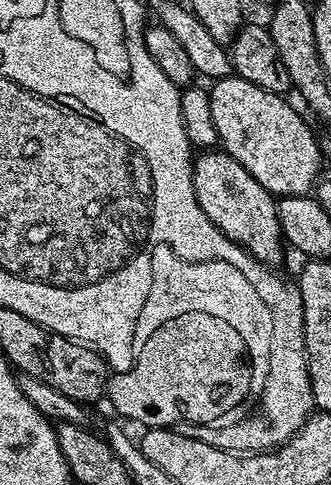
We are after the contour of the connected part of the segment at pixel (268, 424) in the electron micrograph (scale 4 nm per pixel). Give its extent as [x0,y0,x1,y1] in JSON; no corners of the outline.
[175,335,315,455]

